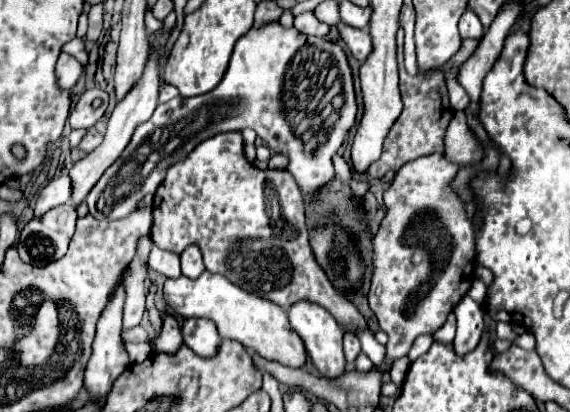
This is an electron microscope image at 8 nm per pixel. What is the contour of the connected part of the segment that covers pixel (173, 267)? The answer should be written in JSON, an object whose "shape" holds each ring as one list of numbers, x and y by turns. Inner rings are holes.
{"shape":[[151,248,151,258,147,260,149,268,167,278,179,278,181,276,180,258,175,252,167,252,161,248]]}

